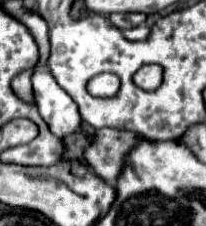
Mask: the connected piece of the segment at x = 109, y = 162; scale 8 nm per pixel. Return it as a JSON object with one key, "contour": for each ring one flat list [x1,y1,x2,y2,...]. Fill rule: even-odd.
{"contour":[[96,130,84,150,84,160,92,172,106,184,114,186,124,164,124,156,138,142,136,134,122,130]]}

